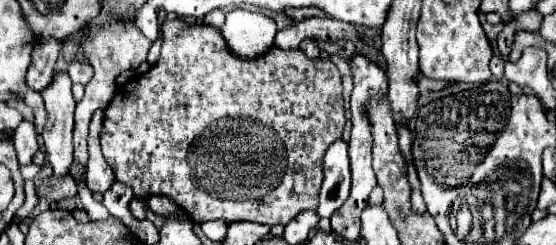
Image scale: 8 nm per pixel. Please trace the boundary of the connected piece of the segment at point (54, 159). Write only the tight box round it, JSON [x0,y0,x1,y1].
[41,73,75,179]

